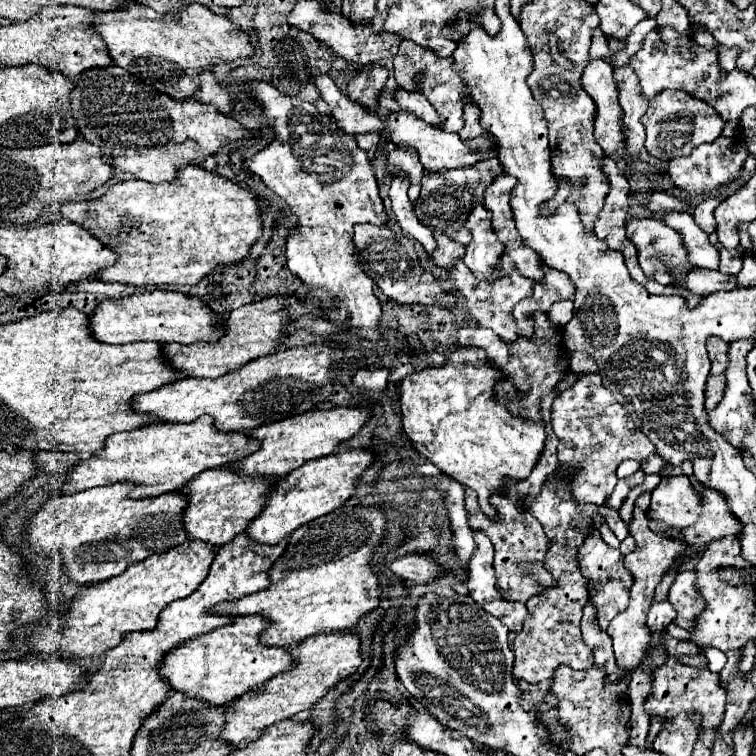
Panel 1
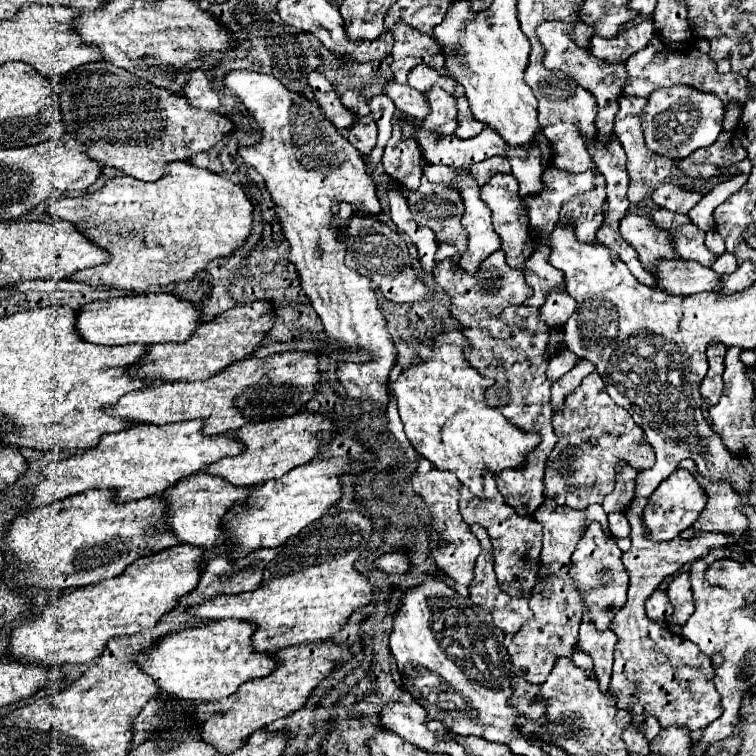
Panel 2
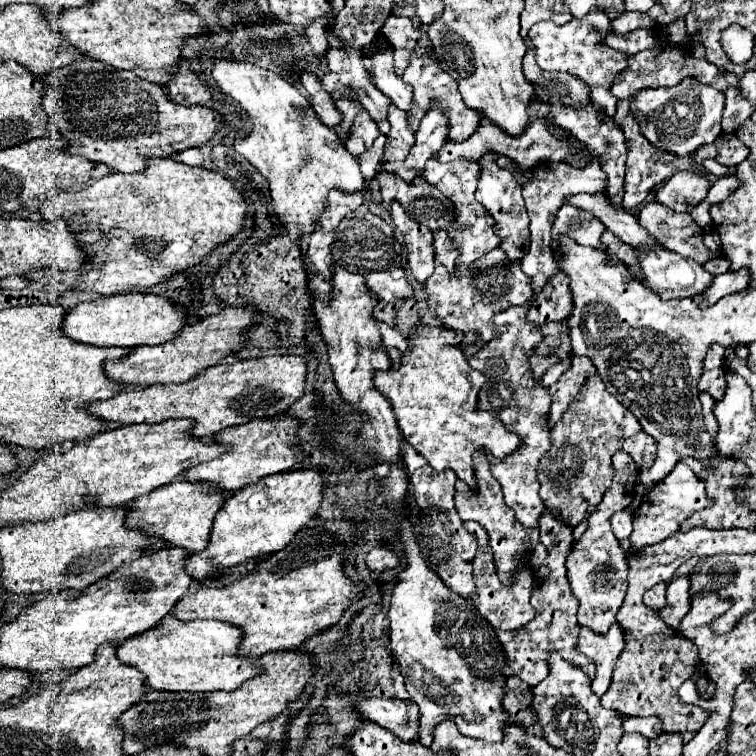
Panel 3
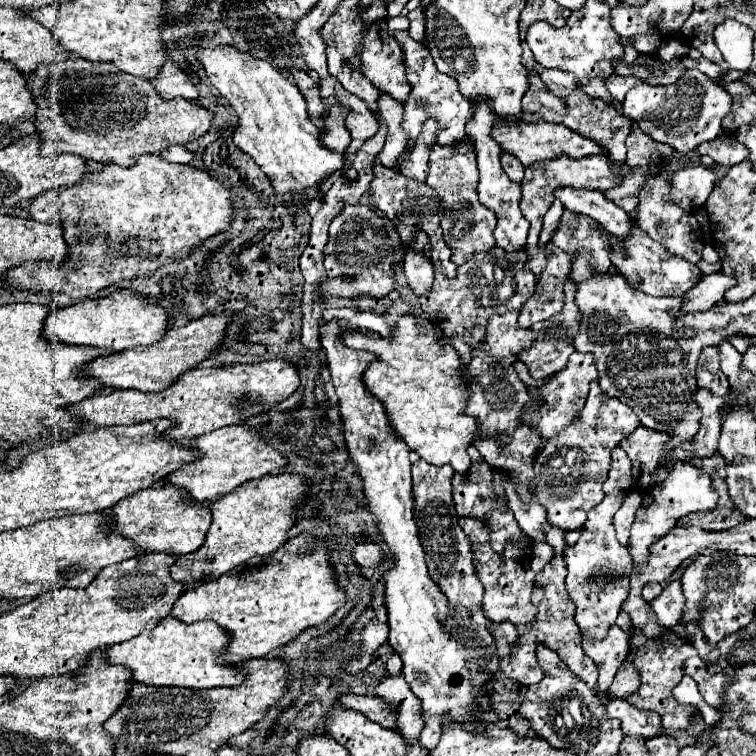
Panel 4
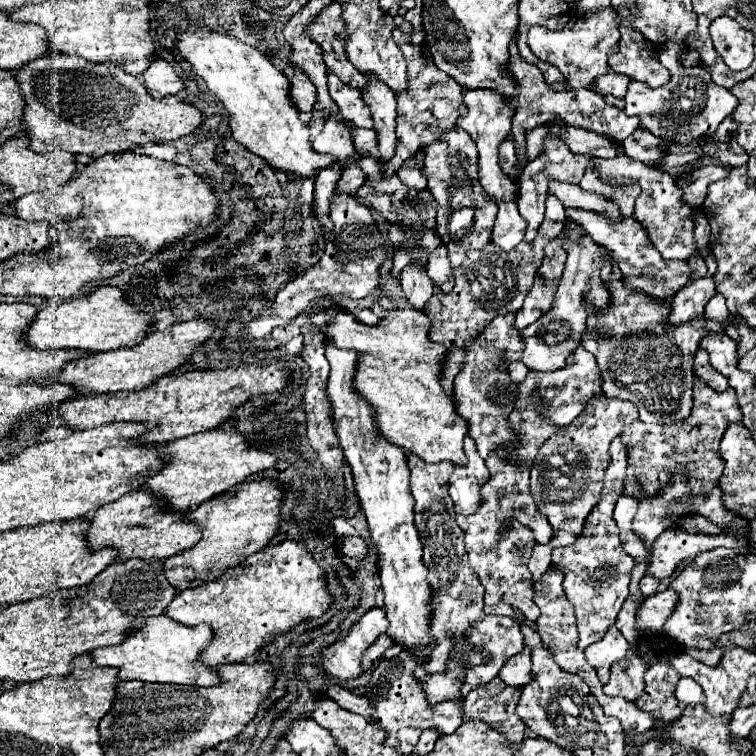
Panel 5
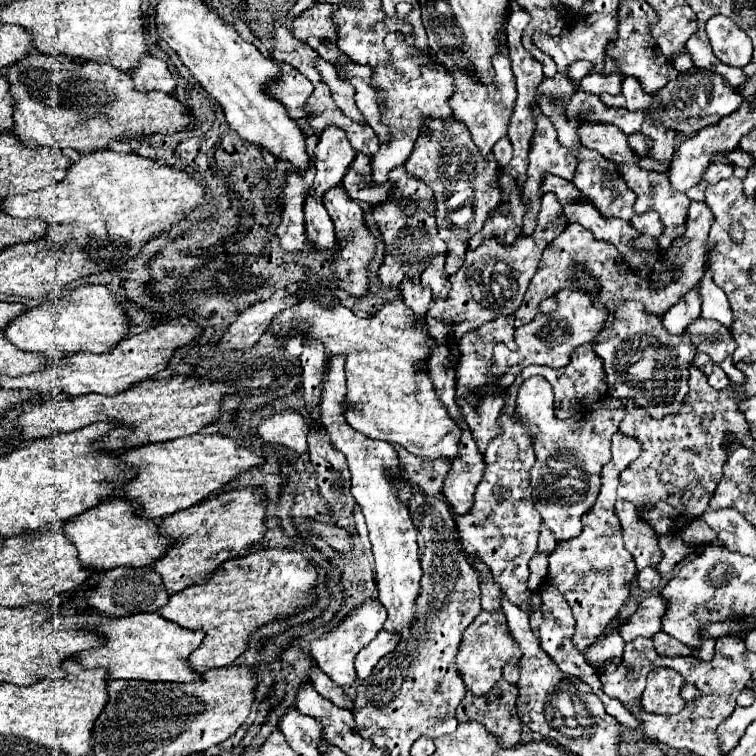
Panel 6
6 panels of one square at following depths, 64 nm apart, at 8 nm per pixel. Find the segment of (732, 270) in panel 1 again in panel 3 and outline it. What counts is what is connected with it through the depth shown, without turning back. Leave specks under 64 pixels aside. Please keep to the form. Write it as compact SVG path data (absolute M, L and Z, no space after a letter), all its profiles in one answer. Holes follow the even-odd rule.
M716 258L716 260L710 260L708 264L704 264L704 268L708 268L708 272L712 272L712 274L724 274L724 272L728 272L730 262L724 258Z

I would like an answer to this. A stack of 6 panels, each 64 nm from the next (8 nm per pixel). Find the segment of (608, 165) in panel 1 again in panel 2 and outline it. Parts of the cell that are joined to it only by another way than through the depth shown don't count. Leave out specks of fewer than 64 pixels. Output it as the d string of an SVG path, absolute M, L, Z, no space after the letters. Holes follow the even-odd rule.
M612 132L612 140L608 140L608 144L600 144L600 140L596 140L596 136L594 136L592 140L588 140L588 146L590 146L590 156L592 156L596 168L606 178L606 212L604 212L604 224L598 230L598 242L604 244L604 246L608 246L608 248L612 248L612 250L616 250L618 256L620 256L620 260L630 268L630 272L638 278L638 282L650 286L650 282L654 282L652 276L648 272L644 272L644 266L640 264L636 250L628 242L624 242L624 238L618 234L618 222L620 222L620 218L624 218L624 214L626 214L626 210L630 206L630 202L626 198L628 174L626 174L624 148L620 148L620 142L616 140L616 134L614 132Z

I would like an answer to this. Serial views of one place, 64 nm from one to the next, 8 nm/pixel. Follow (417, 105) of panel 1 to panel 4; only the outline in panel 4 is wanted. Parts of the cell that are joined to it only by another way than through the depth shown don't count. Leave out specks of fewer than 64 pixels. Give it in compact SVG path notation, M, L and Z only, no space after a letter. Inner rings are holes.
M376 20L364 30L364 40L358 52L360 70L370 82L394 96L398 102L404 102L410 94L406 82L406 66L402 50L396 40L388 34L384 20Z

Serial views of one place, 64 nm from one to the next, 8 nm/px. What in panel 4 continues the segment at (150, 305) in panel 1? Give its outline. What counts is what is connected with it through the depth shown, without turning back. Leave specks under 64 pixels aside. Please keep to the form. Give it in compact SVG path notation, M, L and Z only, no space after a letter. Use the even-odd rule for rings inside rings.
M116 288L106 296L50 310L44 320L42 338L62 344L94 346L118 352L142 344L152 344L152 340L156 342L160 340L160 336L164 336L166 328L168 328L168 316L160 306L150 306L138 294Z

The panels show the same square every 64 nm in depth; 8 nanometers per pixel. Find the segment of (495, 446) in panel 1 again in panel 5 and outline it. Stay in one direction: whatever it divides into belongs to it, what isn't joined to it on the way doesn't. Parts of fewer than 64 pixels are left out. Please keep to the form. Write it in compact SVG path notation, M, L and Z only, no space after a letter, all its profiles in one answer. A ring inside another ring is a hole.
M330 296L316 298L314 304L322 310L336 310L336 316L330 318L324 332L326 340L336 348L358 352L352 386L354 392L372 406L378 434L420 456L424 462L436 464L450 460L454 464L464 464L462 440L468 432L468 424L456 414L454 398L446 396L438 382L446 346L428 338L428 316L412 308L394 308L378 324L368 326L358 322L350 312L344 312Z

